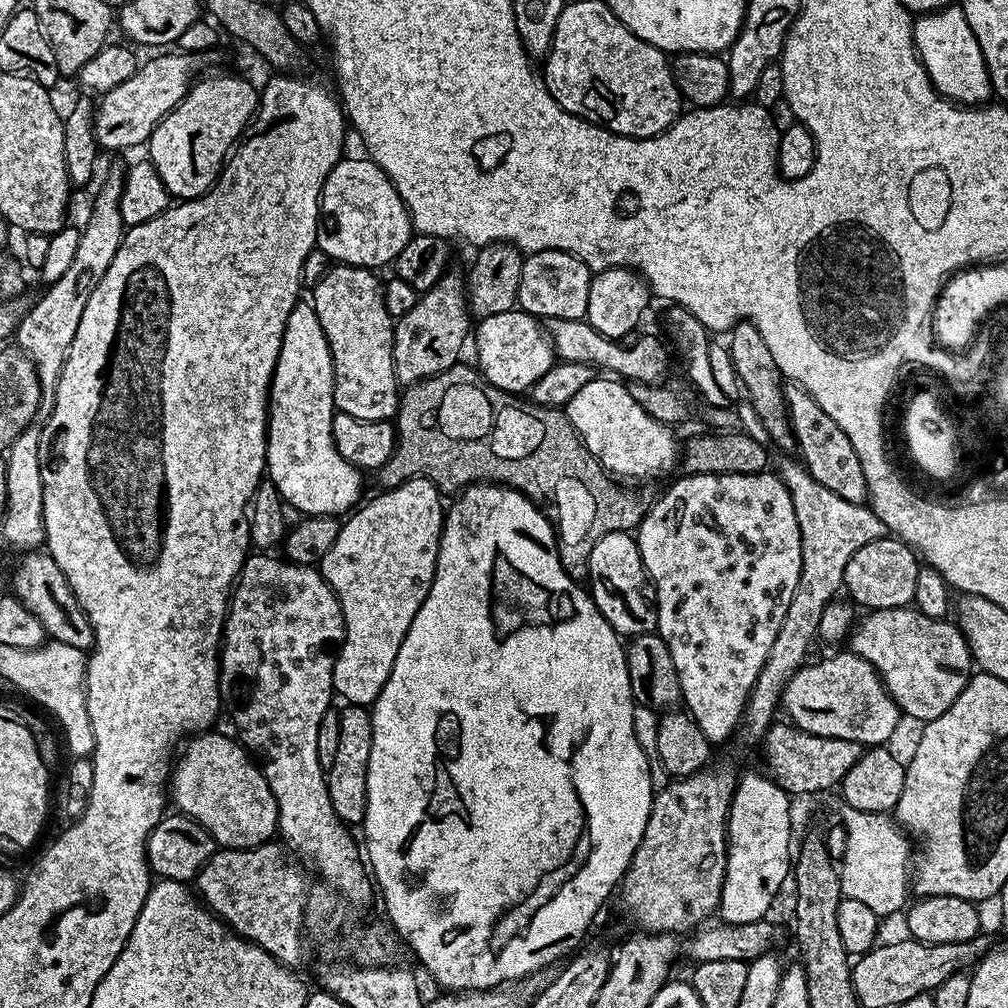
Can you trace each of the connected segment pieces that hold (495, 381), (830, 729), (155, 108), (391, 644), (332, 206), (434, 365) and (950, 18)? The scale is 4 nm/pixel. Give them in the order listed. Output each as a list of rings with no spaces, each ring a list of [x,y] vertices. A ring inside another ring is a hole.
[[[513,310],[483,317],[477,324],[480,325],[474,328],[475,363],[480,375],[493,388],[505,394],[524,394],[534,382],[538,382],[538,378],[542,378],[542,374],[546,374],[546,370],[550,370],[554,362],[552,342],[537,317],[523,310]]]
[[[845,650],[829,660],[820,660],[817,664],[805,663],[803,668],[790,678],[780,695],[780,703],[783,711],[788,711],[787,719],[797,728],[810,734],[818,734],[826,738],[846,738],[865,746],[884,746],[889,743],[888,739],[896,732],[896,727],[902,721],[900,708],[894,701],[892,695],[884,689],[884,681],[857,652]]]
[[[168,50],[153,56],[156,56],[153,60],[148,60],[145,64],[143,61],[136,72],[130,74],[126,82],[122,82],[122,86],[114,86],[114,90],[99,97],[94,115],[96,143],[101,149],[124,152],[127,148],[138,147],[139,144],[140,147],[147,145],[160,119],[170,114],[182,102],[182,98],[197,79],[196,71],[203,66],[205,60],[203,55],[179,50]]]
[[[415,476],[412,480],[405,480],[404,483],[398,485],[397,488],[390,488],[381,491],[381,496],[376,496],[372,501],[361,503],[340,525],[340,532],[334,538],[334,542],[330,546],[330,550],[319,562],[318,570],[324,575],[327,584],[336,591],[336,597],[340,600],[342,606],[342,614],[344,615],[344,643],[340,645],[335,653],[336,664],[332,667],[332,686],[337,697],[345,696],[347,703],[352,706],[371,706],[376,703],[378,694],[382,690],[382,686],[386,686],[386,682],[390,678],[390,670],[394,670],[394,658],[398,658],[398,650],[402,646],[402,642],[406,638],[406,634],[410,630],[410,626],[414,622],[414,618],[418,614],[420,607],[424,605],[424,599],[428,597],[428,591],[432,585],[432,579],[436,573],[436,563],[438,562],[438,554],[440,553],[440,535],[444,529],[445,505],[440,505],[442,493],[440,489],[435,488],[429,480],[422,476]]]
[[[341,158],[330,170],[330,174],[324,183],[324,192],[320,195],[320,228],[316,232],[316,248],[324,251],[325,254],[328,255],[329,261],[335,262],[336,264],[352,264],[356,268],[380,270],[383,264],[391,265],[393,261],[395,261],[396,256],[402,254],[402,250],[408,245],[409,240],[411,240],[414,235],[414,229],[412,227],[412,219],[408,216],[408,208],[402,202],[398,190],[394,190],[390,178],[371,158],[363,159],[364,160],[348,160],[348,158]]]
[[[445,274],[430,291],[417,299],[416,305],[399,317],[394,324],[394,374],[401,386],[416,384],[431,376],[437,376],[461,359],[460,351],[464,343],[470,340],[470,309],[466,284],[453,274]]]
[[[949,6],[939,8],[936,12],[923,13],[912,25],[912,37],[916,43],[916,53],[924,63],[926,74],[941,96],[961,106],[984,106],[993,99],[992,80],[988,76],[984,55],[978,46],[978,38],[974,38],[974,30],[970,30],[970,22],[966,22],[966,14],[961,8]]]

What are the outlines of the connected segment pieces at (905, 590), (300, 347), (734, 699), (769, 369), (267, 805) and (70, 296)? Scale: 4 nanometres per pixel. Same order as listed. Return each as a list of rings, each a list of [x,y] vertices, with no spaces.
[[[891,535],[883,536],[881,540],[862,546],[862,550],[858,550],[858,554],[846,562],[843,587],[846,592],[848,588],[849,594],[853,596],[851,599],[857,605],[860,603],[864,610],[907,608],[912,604],[921,567],[917,553],[903,540]]]
[[[297,302],[290,310],[282,346],[278,354],[276,369],[272,375],[270,389],[270,411],[268,414],[268,462],[267,479],[280,492],[284,502],[296,506],[305,517],[339,517],[339,512],[347,513],[361,503],[360,491],[364,488],[361,469],[355,468],[334,446],[332,437],[332,417],[336,412],[334,402],[334,374],[332,373],[332,355],[318,322],[318,314],[311,303]]]
[[[765,470],[762,472],[751,472],[742,474],[741,472],[693,472],[691,474],[681,475],[681,480],[676,480],[656,501],[651,501],[650,507],[645,511],[644,517],[640,520],[639,528],[635,529],[636,545],[642,554],[644,569],[648,572],[648,578],[652,585],[656,587],[656,626],[659,636],[664,639],[666,646],[669,647],[670,658],[673,659],[674,670],[677,672],[678,682],[680,683],[680,694],[687,711],[692,720],[700,727],[708,743],[713,746],[719,746],[723,740],[731,741],[737,728],[740,727],[740,719],[744,717],[744,707],[748,701],[750,690],[754,682],[758,682],[758,674],[762,674],[762,666],[766,662],[766,654],[770,654],[770,646],[774,646],[774,638],[778,638],[778,626],[782,626],[782,618],[786,618],[786,606],[790,606],[790,598],[794,598],[794,590],[798,586],[798,578],[802,574],[802,542],[800,541],[800,531],[798,530],[798,518],[794,518],[794,502],[790,498],[790,490],[782,482],[782,478],[775,471]]]
[[[741,320],[731,330],[734,339],[728,347],[728,353],[734,362],[734,370],[738,374],[743,391],[746,393],[747,403],[754,406],[758,418],[762,420],[762,426],[766,426],[766,434],[773,445],[776,443],[780,448],[795,449],[796,440],[792,436],[792,427],[788,421],[788,404],[784,400],[785,385],[774,362],[774,354],[770,354],[770,346],[766,346],[758,326],[754,326],[748,320]]]
[[[216,731],[193,735],[187,741],[188,749],[179,753],[170,772],[171,803],[173,800],[183,815],[197,820],[217,845],[256,848],[267,844],[278,832],[274,794],[243,743]]]
[[[119,171],[105,178],[104,185],[96,192],[96,201],[92,204],[88,221],[80,228],[74,263],[66,269],[62,278],[58,278],[58,282],[47,285],[40,301],[25,311],[14,333],[15,347],[34,362],[40,379],[40,394],[45,401],[51,402],[56,396],[56,387],[70,354],[74,334],[78,334],[78,322],[82,322],[82,310],[86,310],[86,301],[90,299],[90,294],[94,294],[94,286],[102,282],[102,274],[110,270],[110,262],[114,262],[114,254],[118,254],[118,246],[124,240],[126,225],[120,209],[123,186],[124,177]]]

